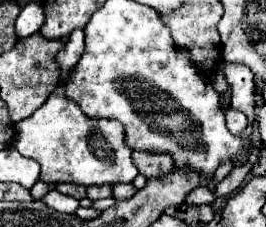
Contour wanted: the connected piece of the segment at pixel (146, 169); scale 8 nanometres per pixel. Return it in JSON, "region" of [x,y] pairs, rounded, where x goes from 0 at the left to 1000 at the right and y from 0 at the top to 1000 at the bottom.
{"region":[[[500,665],[500,718],[545,789],[590,789],[590,771],[620,771],[620,762],[635,771],[635,753],[650,744],[643,692],[598,674]]]}

